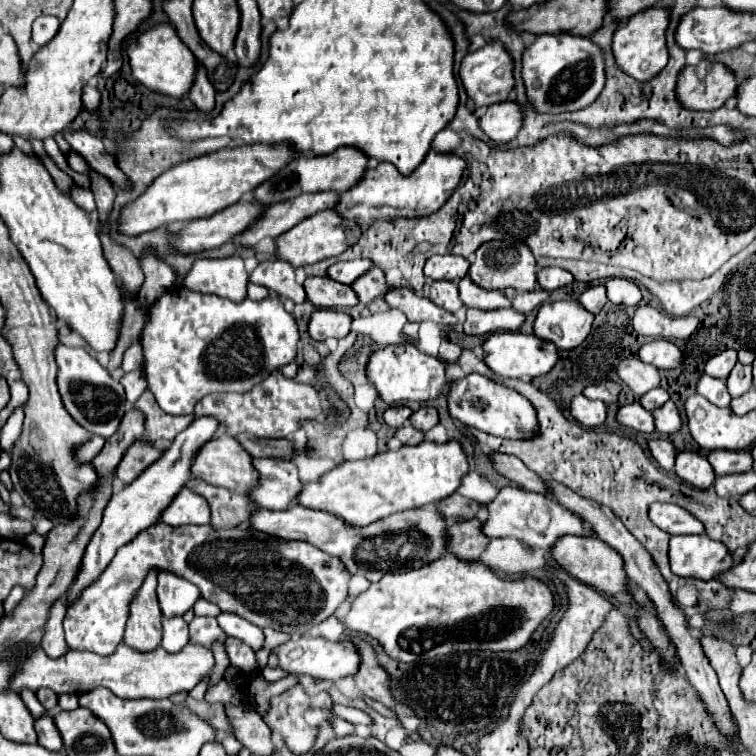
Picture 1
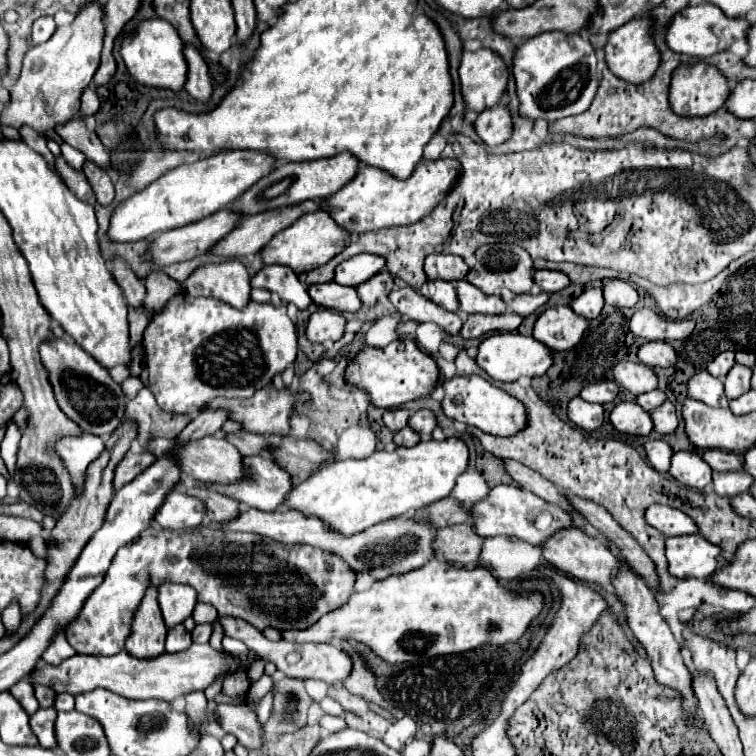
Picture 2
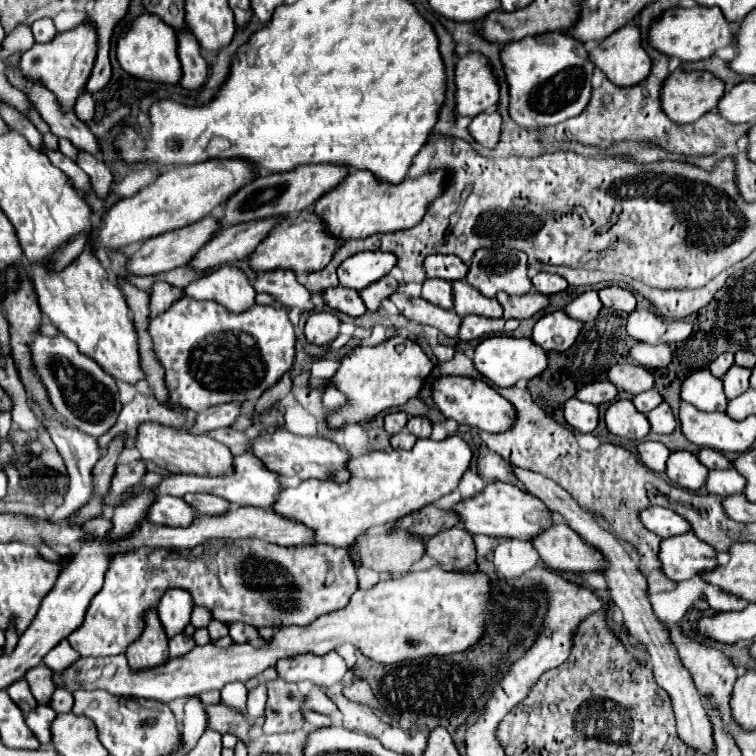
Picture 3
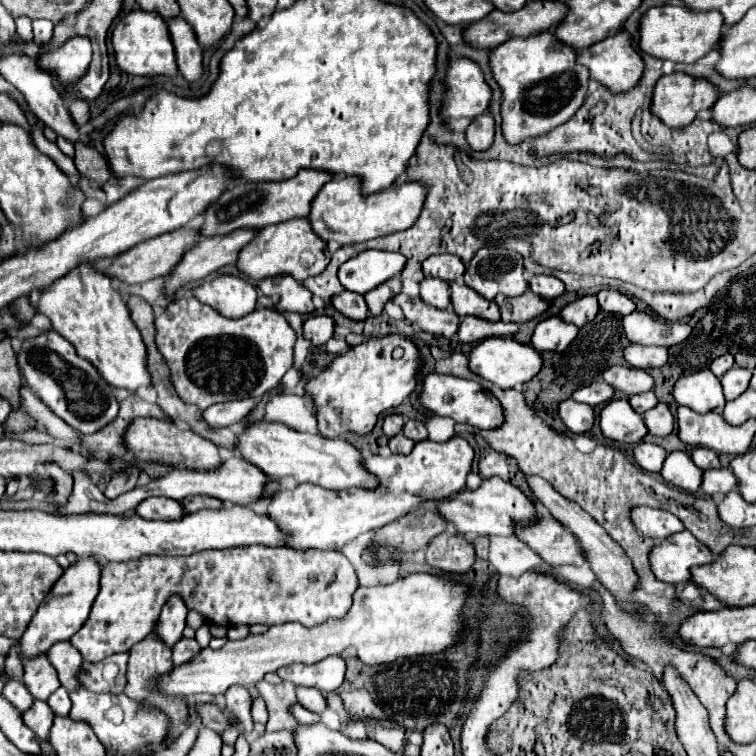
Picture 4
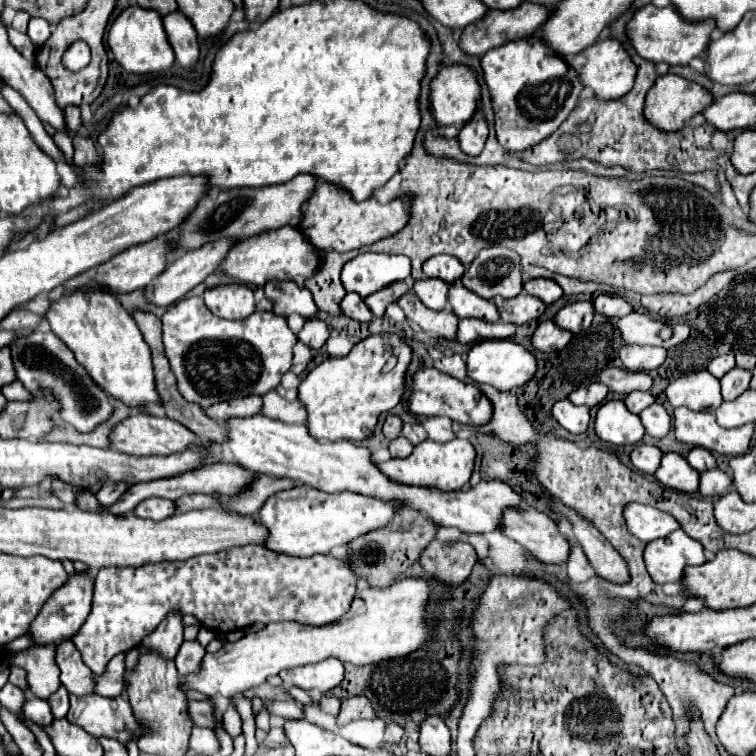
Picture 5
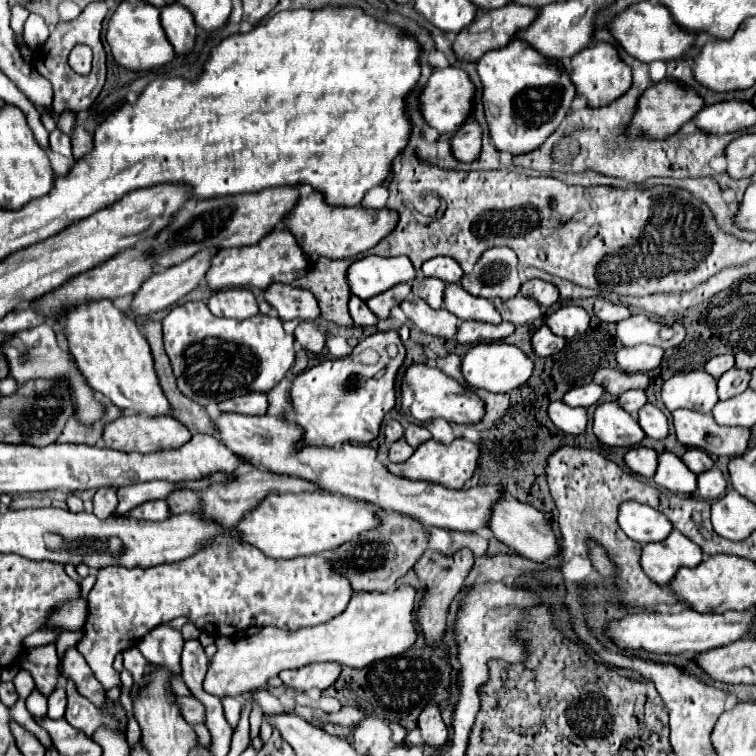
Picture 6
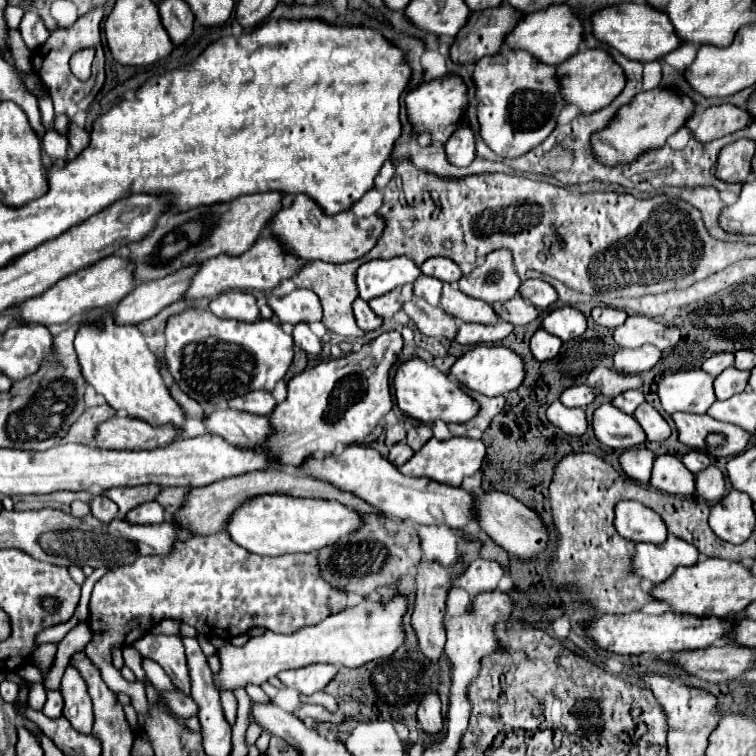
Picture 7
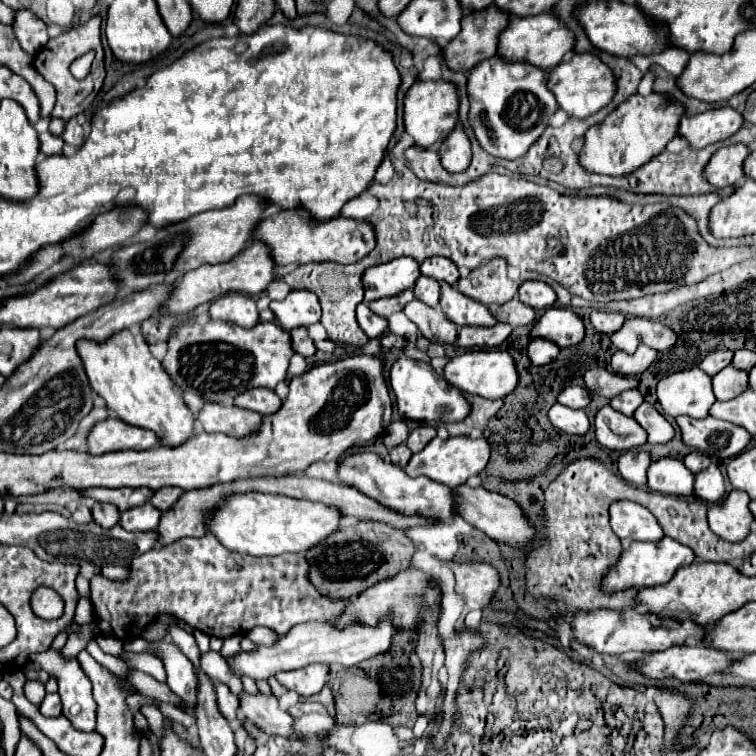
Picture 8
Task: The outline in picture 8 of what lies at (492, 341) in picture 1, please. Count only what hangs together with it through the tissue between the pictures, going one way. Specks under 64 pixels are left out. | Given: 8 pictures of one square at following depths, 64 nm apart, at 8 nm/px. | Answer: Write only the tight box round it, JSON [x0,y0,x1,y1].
[444,350,518,398]

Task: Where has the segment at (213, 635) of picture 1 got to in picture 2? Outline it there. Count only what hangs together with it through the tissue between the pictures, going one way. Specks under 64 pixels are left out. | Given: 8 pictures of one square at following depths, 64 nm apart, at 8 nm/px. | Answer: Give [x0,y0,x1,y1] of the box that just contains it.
[192,622,212,644]

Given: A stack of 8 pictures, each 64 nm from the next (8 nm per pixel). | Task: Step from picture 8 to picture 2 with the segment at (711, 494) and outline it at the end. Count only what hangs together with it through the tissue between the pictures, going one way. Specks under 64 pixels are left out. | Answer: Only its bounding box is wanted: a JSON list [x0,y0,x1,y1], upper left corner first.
[712,472,754,498]

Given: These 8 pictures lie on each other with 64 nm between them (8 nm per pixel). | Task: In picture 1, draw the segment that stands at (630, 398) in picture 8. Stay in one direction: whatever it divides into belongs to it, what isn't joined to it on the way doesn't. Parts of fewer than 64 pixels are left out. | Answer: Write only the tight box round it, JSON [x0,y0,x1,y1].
[640,388,670,410]

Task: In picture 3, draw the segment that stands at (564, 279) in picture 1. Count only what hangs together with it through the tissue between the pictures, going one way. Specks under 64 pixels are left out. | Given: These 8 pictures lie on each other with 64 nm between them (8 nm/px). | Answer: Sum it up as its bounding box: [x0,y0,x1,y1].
[532,272,568,296]

